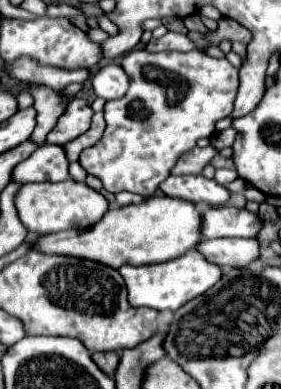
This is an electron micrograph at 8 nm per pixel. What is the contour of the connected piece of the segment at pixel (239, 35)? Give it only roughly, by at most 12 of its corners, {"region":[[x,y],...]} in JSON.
{"region":[[222,16],[217,29],[206,34],[212,46],[223,40],[247,45],[251,34]]}

